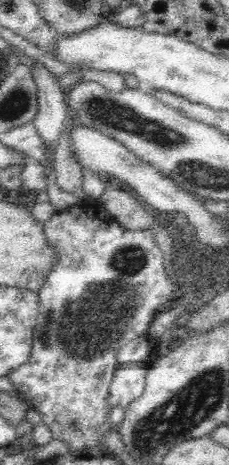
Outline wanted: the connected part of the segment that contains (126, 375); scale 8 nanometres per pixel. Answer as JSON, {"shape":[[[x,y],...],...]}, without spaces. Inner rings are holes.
{"shape":[[[155,355],[140,363],[119,365],[112,376],[110,387],[108,387],[106,406],[110,409],[113,407],[126,409],[132,401],[138,400],[144,394],[146,374],[154,361]]]}

